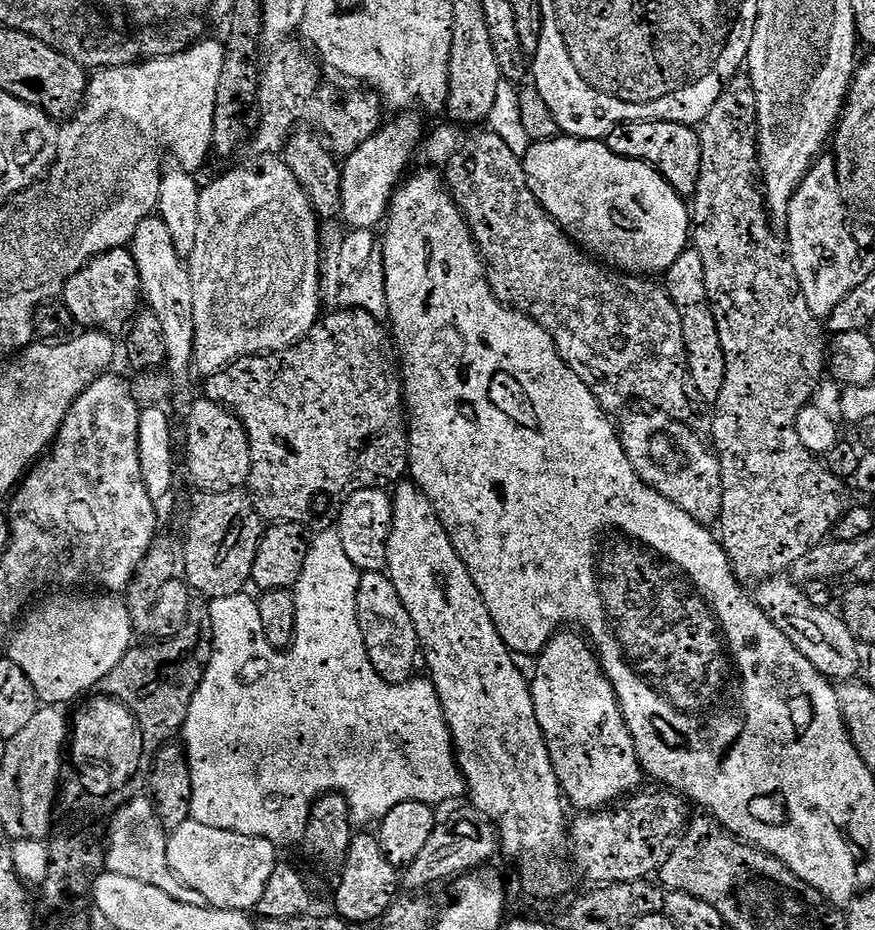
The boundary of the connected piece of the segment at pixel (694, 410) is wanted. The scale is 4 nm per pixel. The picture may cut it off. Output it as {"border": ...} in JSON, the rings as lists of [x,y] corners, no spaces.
{"border":[[[683,348],[674,354],[674,358],[650,354],[650,364],[632,364],[624,366],[622,372],[606,372],[596,378],[596,384],[588,387],[605,409],[613,410],[619,404],[627,405],[627,400],[643,402],[658,412],[664,412],[684,424],[691,425],[700,416],[700,408],[696,403],[702,400],[700,392],[694,386],[692,375],[688,372],[688,352]]]}

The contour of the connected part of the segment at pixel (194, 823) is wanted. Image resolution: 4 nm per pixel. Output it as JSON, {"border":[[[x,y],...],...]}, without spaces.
{"border":[[[193,819],[172,830],[168,837],[170,870],[184,887],[198,890],[209,906],[227,912],[248,912],[257,907],[278,863],[276,852],[277,845],[269,840],[214,830],[214,826],[202,826],[202,822]]]}

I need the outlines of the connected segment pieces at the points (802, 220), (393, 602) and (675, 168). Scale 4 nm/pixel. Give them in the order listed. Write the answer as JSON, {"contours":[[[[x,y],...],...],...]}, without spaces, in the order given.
{"contours":[[[[822,154],[816,158],[807,174],[798,183],[789,202],[787,220],[784,223],[788,258],[795,270],[814,270],[822,252],[828,252],[824,248],[826,244],[840,246],[840,238],[844,238],[844,221],[847,219],[848,209],[841,198],[835,157]]],[[[383,571],[361,575],[355,611],[370,668],[390,684],[400,684],[411,679],[417,671],[416,660],[418,664],[416,627],[414,622],[410,622],[410,614],[406,614],[406,606],[402,606],[402,598],[398,598],[398,590],[394,590],[394,582],[390,582],[388,575]]],[[[638,120],[634,124],[617,124],[614,130],[610,130],[606,143],[614,154],[654,167],[673,188],[695,189],[702,162],[700,134],[695,127],[665,120]]]]}

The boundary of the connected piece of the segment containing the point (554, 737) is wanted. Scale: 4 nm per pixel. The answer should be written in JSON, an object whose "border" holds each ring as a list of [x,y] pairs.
{"border":[[[560,630],[545,644],[535,660],[536,677],[531,677],[530,680],[534,714],[548,744],[548,753],[561,793],[571,803],[573,800],[580,810],[604,810],[613,802],[635,793],[641,787],[640,776],[642,777],[642,769],[636,759],[635,742],[628,732],[615,692],[604,676],[600,657],[596,655],[591,643],[579,631]]]}

